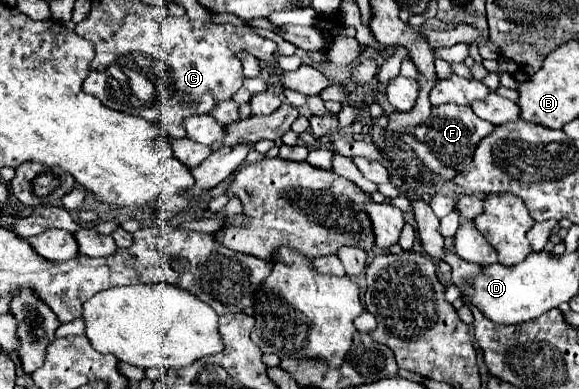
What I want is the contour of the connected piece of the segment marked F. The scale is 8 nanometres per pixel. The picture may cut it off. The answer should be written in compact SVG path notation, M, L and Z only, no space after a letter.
M441 104L431 110L431 116L427 122L419 124L415 128L415 136L431 150L431 154L449 168L463 170L471 158L473 150L477 148L477 142L483 138L483 134L489 134L493 130L493 124L477 118L471 110L471 106L459 106L459 104Z

